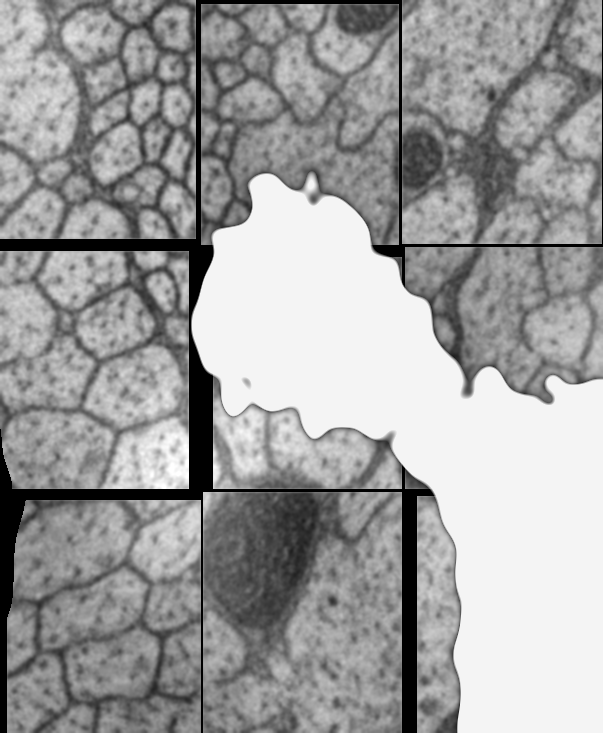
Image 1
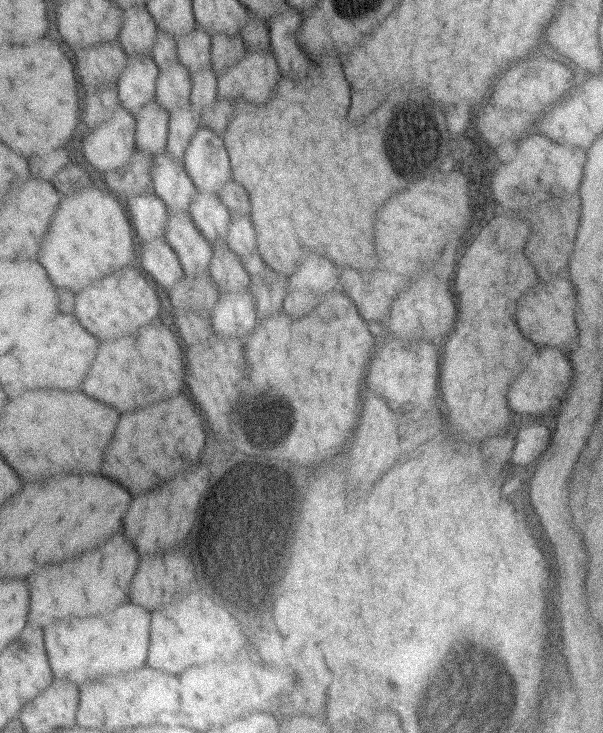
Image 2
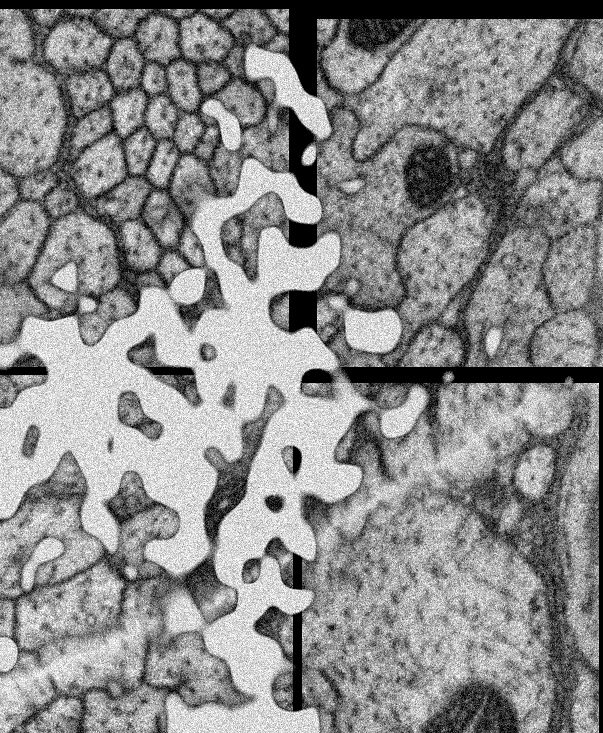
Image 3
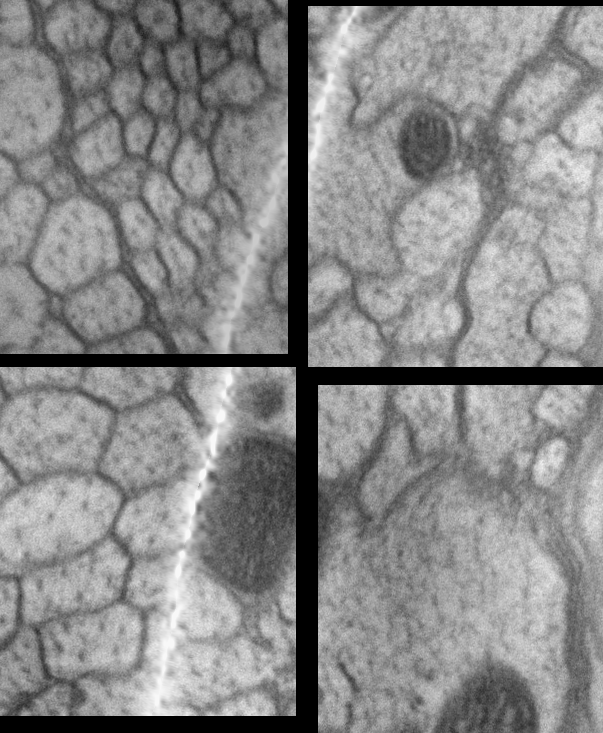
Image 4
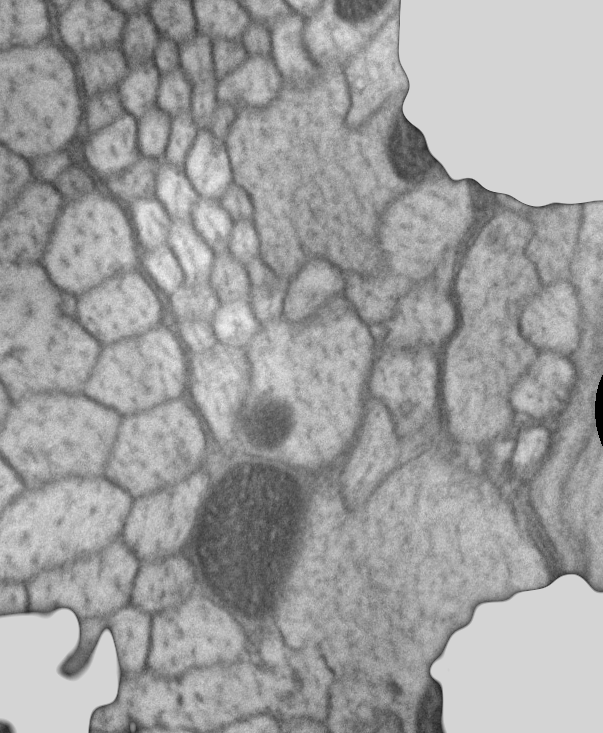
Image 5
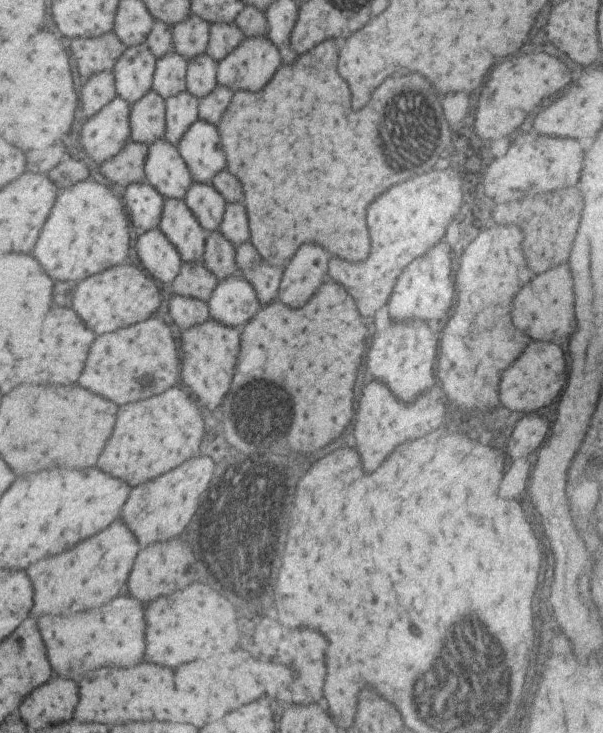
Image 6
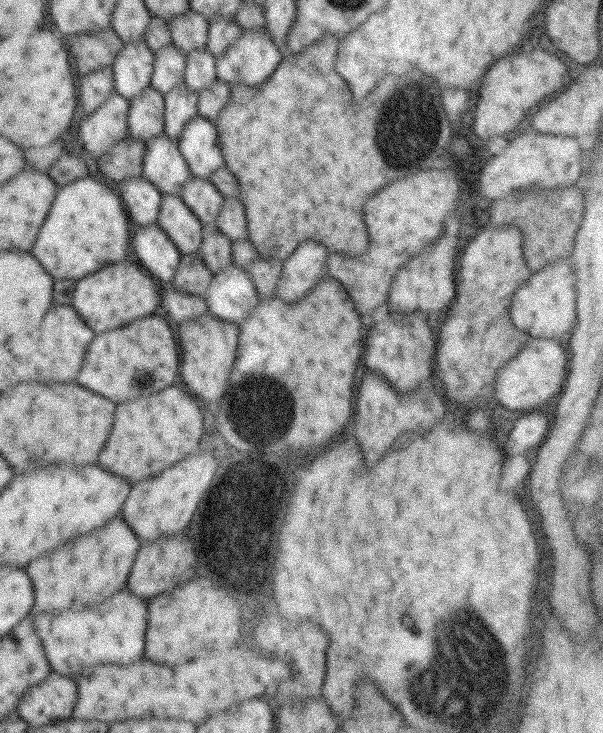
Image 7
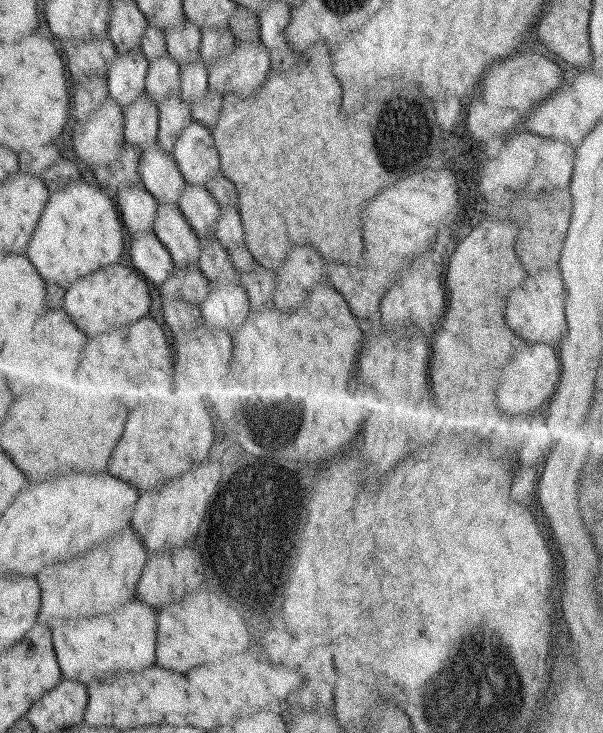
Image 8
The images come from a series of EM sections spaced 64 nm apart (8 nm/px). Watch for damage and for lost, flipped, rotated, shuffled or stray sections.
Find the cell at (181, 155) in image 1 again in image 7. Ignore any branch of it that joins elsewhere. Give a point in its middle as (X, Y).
(180, 104)

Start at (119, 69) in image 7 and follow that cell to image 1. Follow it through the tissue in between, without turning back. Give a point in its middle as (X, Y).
(145, 98)

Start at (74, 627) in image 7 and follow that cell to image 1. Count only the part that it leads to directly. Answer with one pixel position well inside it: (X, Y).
(119, 667)

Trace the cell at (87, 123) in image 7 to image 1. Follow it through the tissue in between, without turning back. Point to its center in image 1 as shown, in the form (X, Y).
(117, 154)

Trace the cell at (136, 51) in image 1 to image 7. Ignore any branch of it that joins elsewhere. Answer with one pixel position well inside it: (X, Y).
(130, 16)

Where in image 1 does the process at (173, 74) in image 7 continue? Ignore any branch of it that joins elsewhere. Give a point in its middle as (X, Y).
(176, 104)

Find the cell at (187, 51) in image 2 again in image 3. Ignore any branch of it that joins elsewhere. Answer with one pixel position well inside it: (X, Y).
(181, 78)

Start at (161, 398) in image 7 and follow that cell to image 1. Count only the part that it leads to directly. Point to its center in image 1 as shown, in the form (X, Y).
(160, 459)

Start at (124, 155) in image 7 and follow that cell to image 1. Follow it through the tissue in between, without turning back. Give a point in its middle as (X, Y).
(140, 190)

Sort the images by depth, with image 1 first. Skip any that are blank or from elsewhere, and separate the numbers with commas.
1, 3, 4, 5, 2, 8, 6, 7

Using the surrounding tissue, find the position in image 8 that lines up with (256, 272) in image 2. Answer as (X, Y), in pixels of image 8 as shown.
(247, 270)

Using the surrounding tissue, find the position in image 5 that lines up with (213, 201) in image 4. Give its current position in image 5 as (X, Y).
(230, 204)

